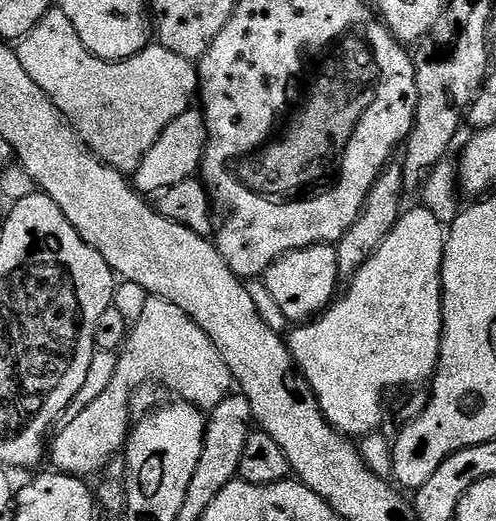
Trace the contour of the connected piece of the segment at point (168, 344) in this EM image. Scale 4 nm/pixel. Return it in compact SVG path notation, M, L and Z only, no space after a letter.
M146 298L139 321L131 324L125 346L117 356L118 365L111 385L67 429L52 436L47 451L48 462L53 462L58 472L90 477L100 467L107 466L112 455L120 456L129 442L131 430L129 398L144 383L158 383L174 391L178 400L192 403L194 407L212 409L219 406L223 390L217 380L218 364L205 363L205 347L207 351L205 331L199 329L199 325L195 325L195 321L187 317L183 309L171 305L166 299Z

